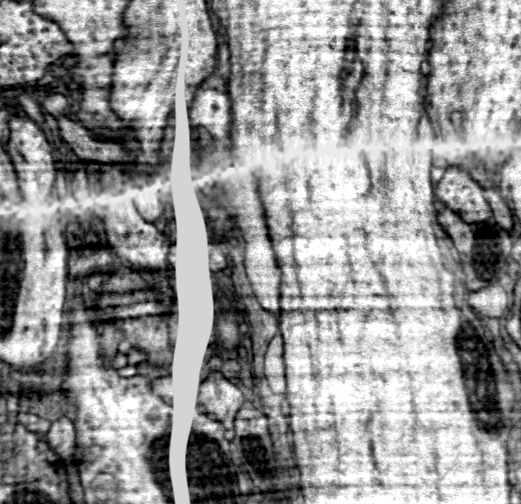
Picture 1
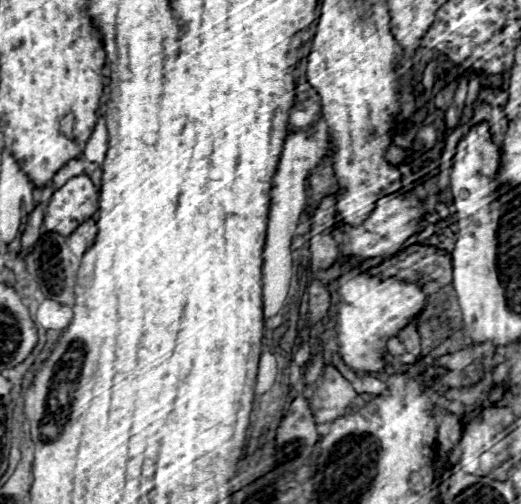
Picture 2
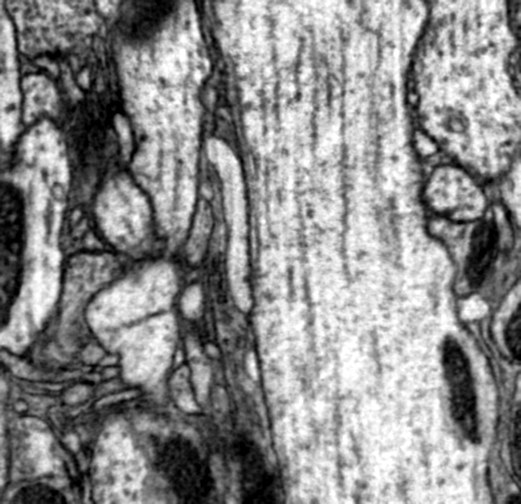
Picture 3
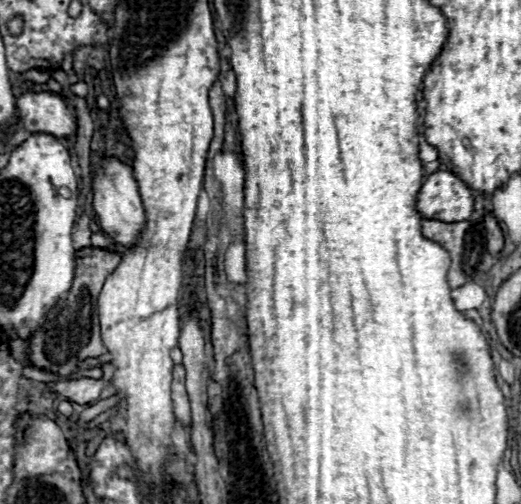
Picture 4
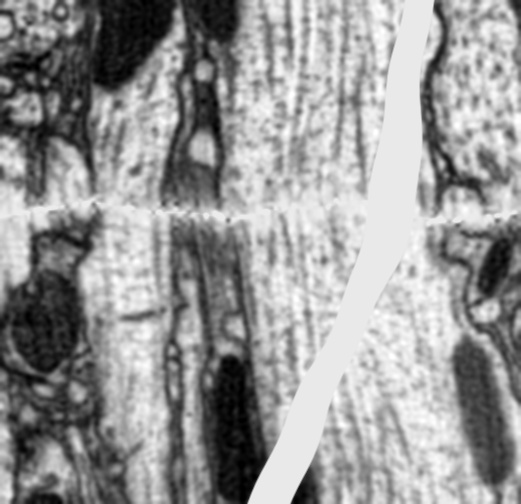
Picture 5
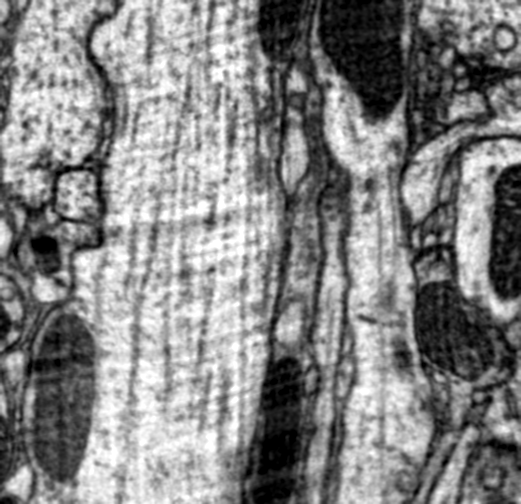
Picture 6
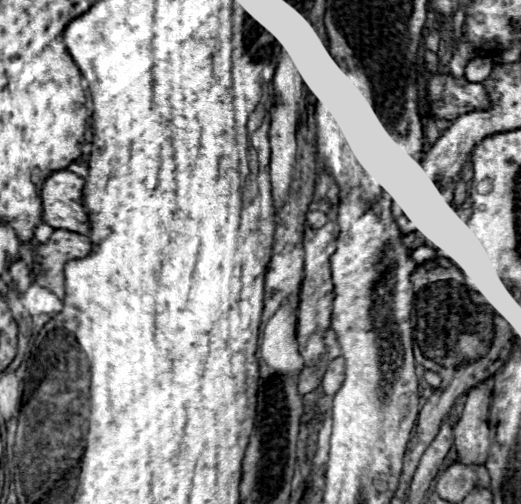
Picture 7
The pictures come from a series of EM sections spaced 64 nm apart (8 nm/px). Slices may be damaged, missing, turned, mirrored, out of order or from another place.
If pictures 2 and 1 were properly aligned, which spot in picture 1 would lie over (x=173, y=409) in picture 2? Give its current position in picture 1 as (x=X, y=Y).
(x=356, y=400)

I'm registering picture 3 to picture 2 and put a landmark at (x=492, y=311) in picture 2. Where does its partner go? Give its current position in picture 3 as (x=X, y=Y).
(x=20, y=332)

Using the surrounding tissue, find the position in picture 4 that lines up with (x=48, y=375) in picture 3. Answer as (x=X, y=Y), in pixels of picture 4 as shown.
(x=58, y=365)

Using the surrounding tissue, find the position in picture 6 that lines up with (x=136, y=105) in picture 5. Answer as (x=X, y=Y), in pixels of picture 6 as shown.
(x=359, y=116)

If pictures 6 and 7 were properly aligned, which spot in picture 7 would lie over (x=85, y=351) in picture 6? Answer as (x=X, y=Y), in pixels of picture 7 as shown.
(x=79, y=372)

